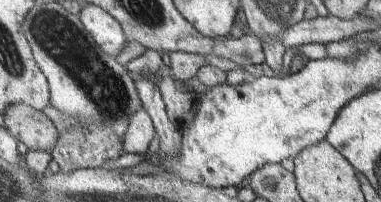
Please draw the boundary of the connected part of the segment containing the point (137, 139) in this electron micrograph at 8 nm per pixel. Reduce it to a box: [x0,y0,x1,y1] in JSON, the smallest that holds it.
[123,108,156,156]

